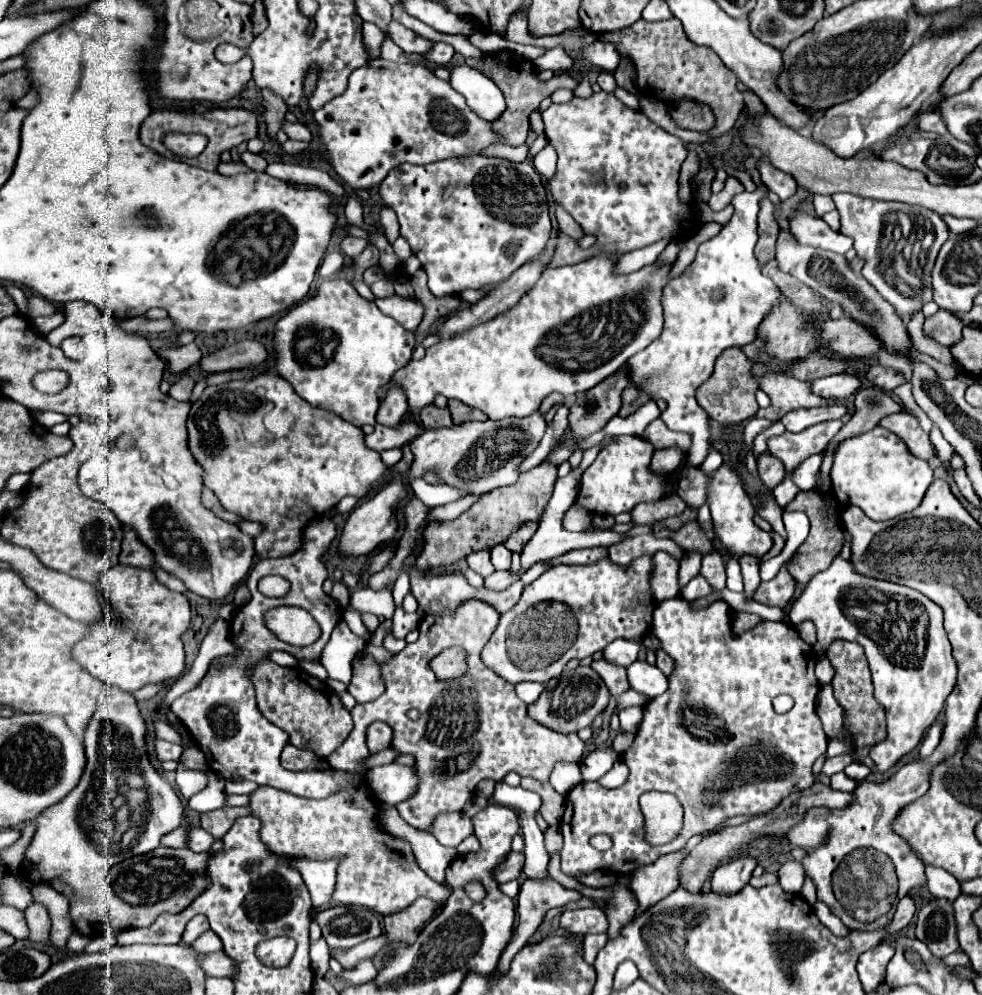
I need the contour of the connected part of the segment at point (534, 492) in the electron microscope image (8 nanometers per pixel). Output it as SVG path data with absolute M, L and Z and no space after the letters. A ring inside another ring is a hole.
M543 462L537 468L523 472L519 482L513 486L497 488L493 492L483 494L469 510L465 510L459 518L449 522L429 522L423 532L423 550L415 560L415 568L425 572L431 568L453 566L459 560L467 558L477 550L491 550L497 544L503 544L519 526L525 522L537 522L549 496L553 494L553 484L557 480L557 466Z

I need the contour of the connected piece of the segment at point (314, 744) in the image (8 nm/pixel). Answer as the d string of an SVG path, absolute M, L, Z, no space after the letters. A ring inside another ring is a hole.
M265 658L253 668L253 686L257 692L257 706L261 714L289 734L289 744L309 748L319 758L335 752L353 730L351 714L343 708L339 696L317 678L311 678L299 668L283 668Z

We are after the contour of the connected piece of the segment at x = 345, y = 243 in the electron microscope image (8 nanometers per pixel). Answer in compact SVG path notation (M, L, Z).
M345 236L341 240L341 252L349 258L357 258L365 250L365 246L367 246L367 242L361 238L355 238L355 236Z

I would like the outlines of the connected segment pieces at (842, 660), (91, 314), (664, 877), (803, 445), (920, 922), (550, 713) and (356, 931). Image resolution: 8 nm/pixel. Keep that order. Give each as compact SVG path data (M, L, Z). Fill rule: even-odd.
M833 640L825 656L837 670L831 686L835 690L835 700L841 704L841 708L845 708L845 726L849 728L849 732L853 732L855 748L865 748L865 746L877 744L879 740L885 740L885 712L873 700L873 684L871 684L869 666L865 664L863 648L855 642Z
M69 302L65 304L65 322L47 334L47 340L53 346L59 346L69 336L83 336L91 330L103 330L111 322L111 316L101 314L93 304ZM97 316L97 320L95 320Z
M689 850L665 854L659 856L655 864L647 864L631 874L631 890L639 902L637 914L669 896L679 886L679 866L685 856L689 856Z
M833 420L833 422L821 422L817 426L811 426L799 434L785 432L781 436L769 438L767 450L771 456L783 462L785 472L793 472L809 456L823 452L829 440L841 430L841 426L843 426L841 420Z
M931 900L917 914L915 936L927 944L937 958L945 958L959 950L953 904L947 900Z
M577 666L575 670L565 670L561 672L559 678L549 680L541 696L527 708L529 708L529 716L533 716L533 720L537 720L539 724L559 734L571 734L591 726L595 716L603 712L605 706L609 704L609 698L611 694L605 688L605 682L597 676L597 672L593 672L593 668L589 666Z
M335 906L323 912L317 912L317 922L323 930L323 936L329 948L353 948L369 938L381 934L379 918L361 906Z

